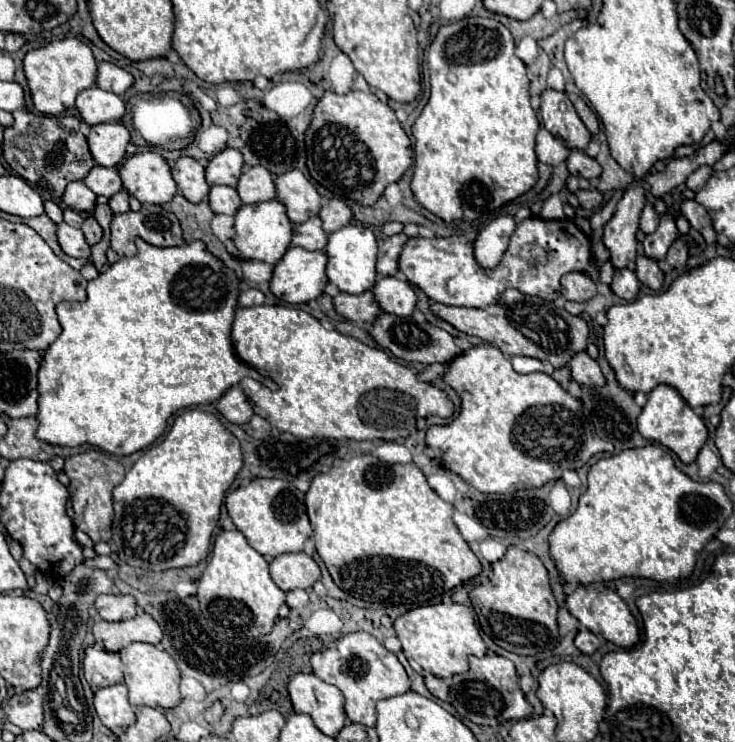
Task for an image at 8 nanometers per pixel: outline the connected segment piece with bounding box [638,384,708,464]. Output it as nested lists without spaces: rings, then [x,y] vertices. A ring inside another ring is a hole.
[[[666,384],[656,386],[648,394],[648,402],[642,408],[642,414],[638,416],[638,432],[646,440],[660,442],[668,450],[672,450],[684,464],[690,464],[696,460],[696,454],[700,452],[700,448],[704,446],[704,442],[708,438],[708,430],[704,426],[704,420],[700,416],[696,416],[688,408],[688,404],[680,398],[680,394]]]

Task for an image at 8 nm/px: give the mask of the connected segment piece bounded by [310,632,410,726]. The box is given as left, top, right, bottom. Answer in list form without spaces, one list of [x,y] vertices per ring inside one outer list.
[[[352,632],[334,642],[334,646],[312,652],[310,664],[314,674],[334,684],[346,698],[344,712],[348,720],[364,724],[364,726],[376,726],[376,702],[382,698],[390,698],[396,694],[404,694],[410,690],[410,680],[404,670],[404,666],[398,662],[398,658],[388,652],[374,636],[368,632]]]

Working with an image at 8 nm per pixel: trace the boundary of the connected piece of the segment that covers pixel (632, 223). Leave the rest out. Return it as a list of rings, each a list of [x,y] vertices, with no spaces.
[[[634,182],[632,188],[628,188],[622,196],[622,200],[616,206],[616,212],[612,220],[604,226],[604,246],[610,252],[610,262],[614,268],[626,268],[630,260],[638,254],[638,218],[642,212],[642,206],[646,204],[646,196],[640,182]]]

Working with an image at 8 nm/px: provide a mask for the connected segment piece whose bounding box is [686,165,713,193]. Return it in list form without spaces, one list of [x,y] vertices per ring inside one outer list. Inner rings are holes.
[[[708,165],[699,167],[688,177],[686,186],[697,193],[706,184],[712,172],[713,169],[710,166],[708,167]]]

